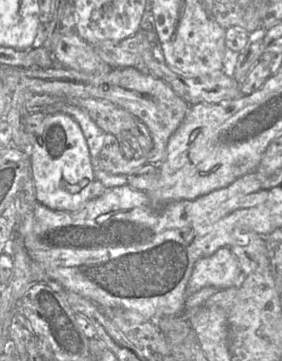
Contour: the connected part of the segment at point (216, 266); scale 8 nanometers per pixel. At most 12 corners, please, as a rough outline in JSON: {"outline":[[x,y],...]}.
{"outline":[[231,248],[199,259],[187,295],[238,286],[242,270]]}

